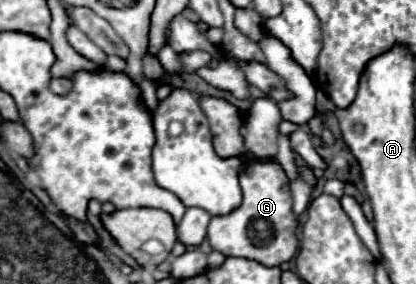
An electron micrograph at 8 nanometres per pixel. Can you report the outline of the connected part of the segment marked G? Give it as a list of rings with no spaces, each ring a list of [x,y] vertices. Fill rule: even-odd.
[[[257,160],[247,166],[247,170],[239,176],[239,182],[243,190],[243,204],[231,214],[211,218],[207,230],[211,248],[225,256],[255,260],[263,266],[279,266],[281,262],[289,262],[299,246],[299,220],[291,210],[291,192],[283,168],[275,160]]]

